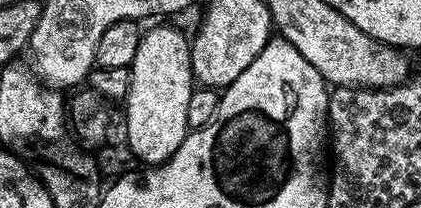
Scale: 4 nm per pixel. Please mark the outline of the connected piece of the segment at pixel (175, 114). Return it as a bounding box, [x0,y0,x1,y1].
[125,27,193,165]

